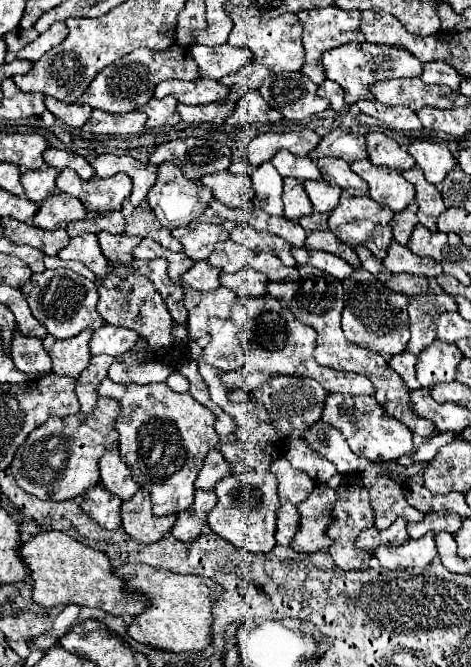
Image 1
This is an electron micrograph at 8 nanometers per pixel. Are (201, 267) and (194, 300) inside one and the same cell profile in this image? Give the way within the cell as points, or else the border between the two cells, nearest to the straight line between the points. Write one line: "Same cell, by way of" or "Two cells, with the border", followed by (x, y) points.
Two cells, with the border (185, 287), (193, 288), (197, 291), (210, 291), (218, 289), (220, 286)

